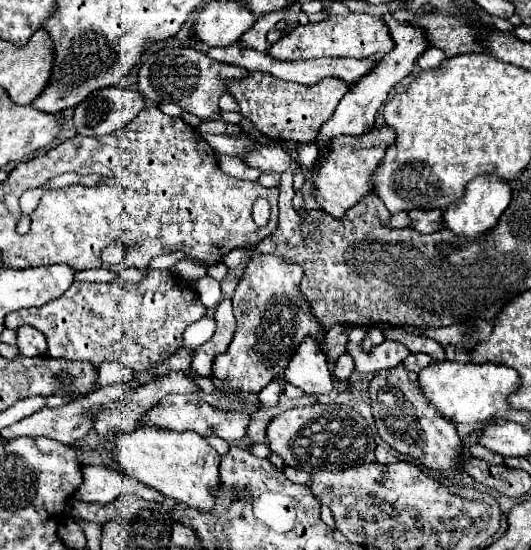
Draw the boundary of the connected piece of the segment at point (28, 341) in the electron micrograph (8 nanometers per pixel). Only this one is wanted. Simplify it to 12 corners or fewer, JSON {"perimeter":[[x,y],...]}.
{"perimeter":[[32,326],[18,328],[24,356],[44,356],[44,334]]}

